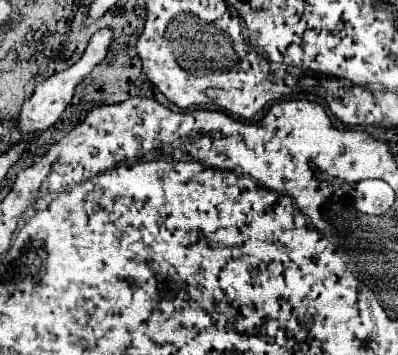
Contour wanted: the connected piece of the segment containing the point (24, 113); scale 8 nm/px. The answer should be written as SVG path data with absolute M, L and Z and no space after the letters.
M104 28L104 30L96 32L96 34L92 36L92 40L90 40L90 44L88 44L88 48L86 48L86 52L84 52L84 56L82 56L72 68L66 68L66 70L62 70L62 72L50 76L48 80L44 80L40 86L36 86L34 94L24 102L24 106L22 106L22 110L20 110L20 116L18 116L18 130L20 130L22 134L32 134L32 132L40 132L40 130L46 130L46 128L50 128L52 124L56 124L58 118L60 118L60 114L64 112L64 108L70 104L70 100L72 100L72 96L74 96L74 88L76 88L76 86L80 84L80 80L106 56L106 50L108 50L110 42L112 42L112 30Z

